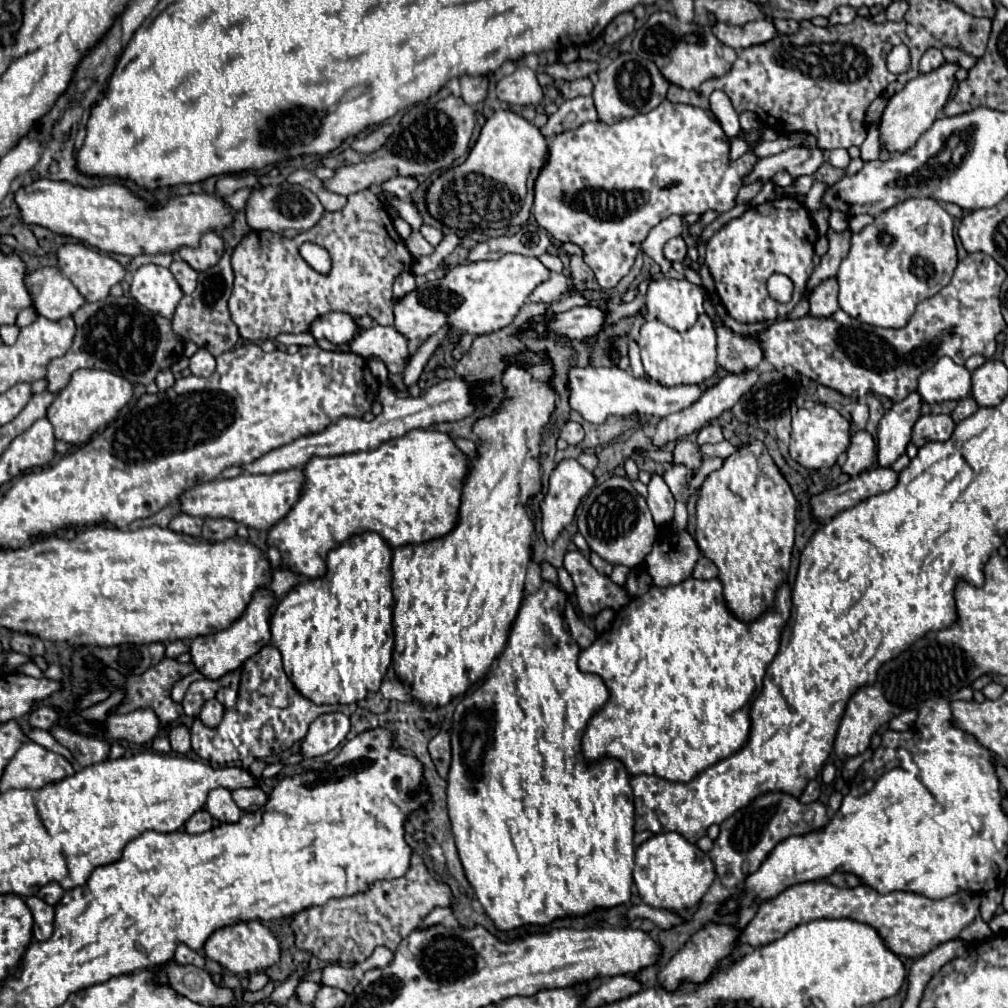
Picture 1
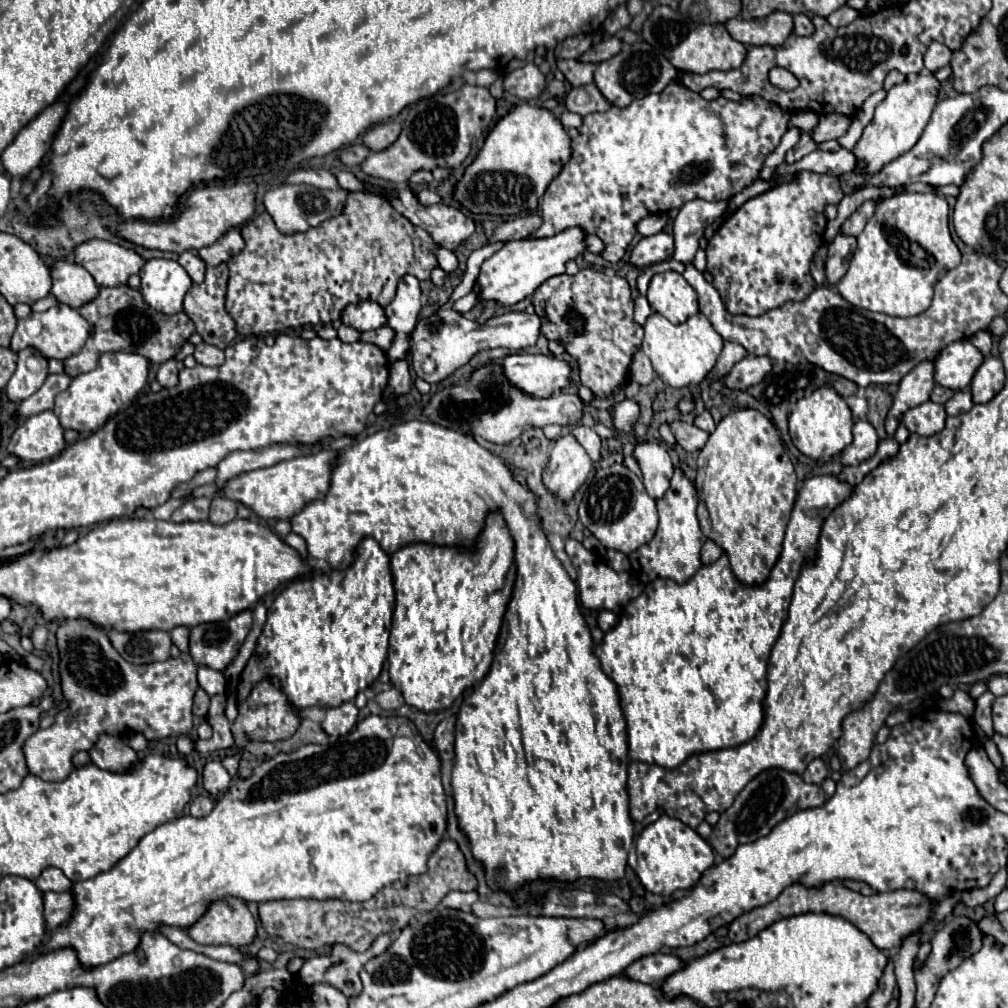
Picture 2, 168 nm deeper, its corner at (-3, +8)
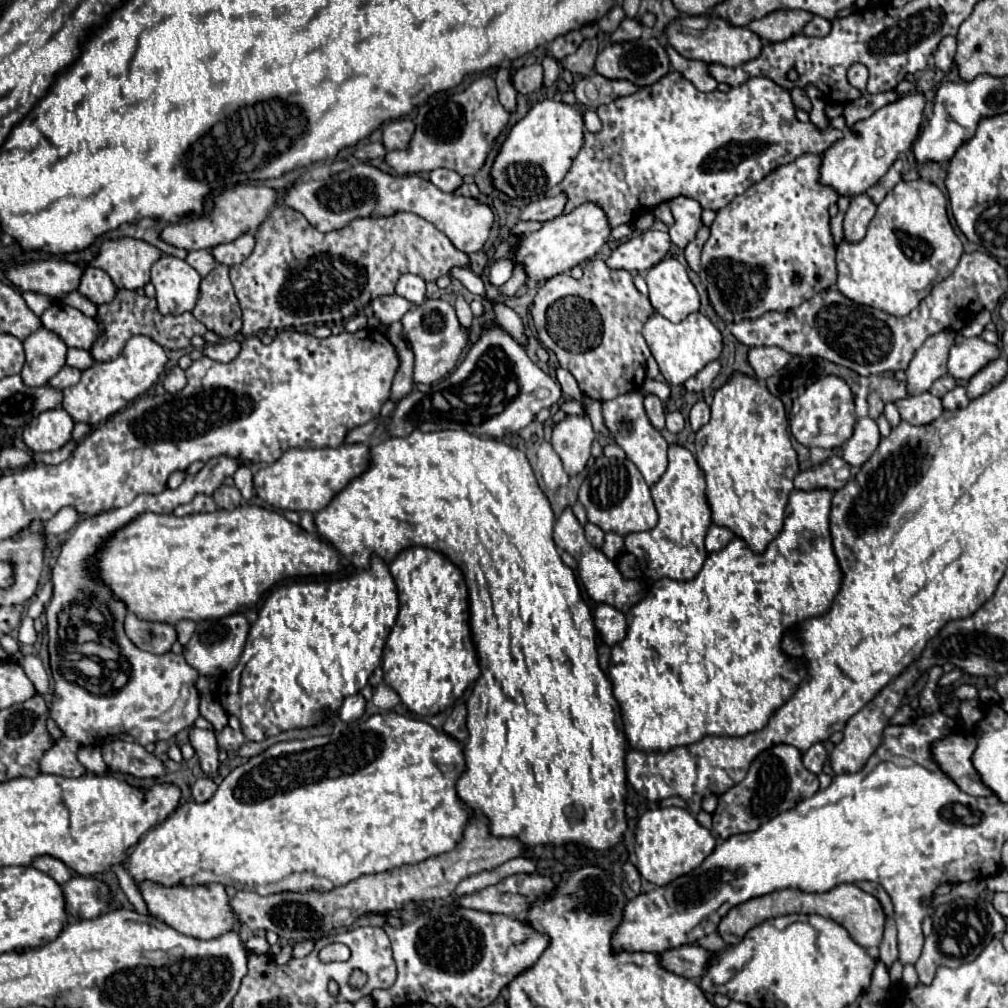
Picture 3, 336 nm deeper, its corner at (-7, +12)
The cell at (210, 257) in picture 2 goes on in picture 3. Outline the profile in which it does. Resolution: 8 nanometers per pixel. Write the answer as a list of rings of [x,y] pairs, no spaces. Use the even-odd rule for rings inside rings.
[[[244,233],[236,241],[222,243],[218,247],[214,247],[212,255],[218,263],[236,265],[236,263],[242,263],[252,253],[252,247],[254,247],[254,237],[250,233]]]

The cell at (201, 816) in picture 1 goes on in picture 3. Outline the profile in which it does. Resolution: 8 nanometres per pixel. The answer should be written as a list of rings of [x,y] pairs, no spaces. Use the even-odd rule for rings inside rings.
[[[202,777],[202,779],[198,779],[194,783],[192,797],[194,797],[196,803],[206,803],[206,801],[212,799],[212,795],[216,793],[216,789],[218,789],[218,785],[210,777]]]

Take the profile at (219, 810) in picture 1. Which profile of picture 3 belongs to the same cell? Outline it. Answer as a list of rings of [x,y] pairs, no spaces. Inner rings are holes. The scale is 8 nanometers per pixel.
[[[192,727],[190,729],[190,743],[196,749],[196,755],[200,757],[200,767],[204,771],[204,775],[216,779],[218,769],[220,769],[220,761],[218,761],[218,745],[216,745],[214,731],[204,731],[204,729]]]

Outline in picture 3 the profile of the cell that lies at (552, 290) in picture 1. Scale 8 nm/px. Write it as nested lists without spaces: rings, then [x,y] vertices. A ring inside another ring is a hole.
[[[590,259],[584,265],[582,279],[574,279],[568,273],[560,273],[548,279],[536,291],[530,313],[534,319],[534,327],[538,331],[538,341],[546,349],[556,353],[560,367],[568,369],[576,377],[580,389],[586,395],[598,401],[608,401],[642,387],[646,379],[646,361],[650,357],[650,349],[642,337],[642,327],[648,321],[648,317],[654,313],[654,309],[648,297],[638,293],[632,275],[628,271],[610,269],[602,259]]]

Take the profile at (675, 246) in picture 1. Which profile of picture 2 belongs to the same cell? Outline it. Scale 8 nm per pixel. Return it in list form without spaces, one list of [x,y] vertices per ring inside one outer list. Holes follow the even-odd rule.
[[[660,231],[656,235],[650,237],[642,237],[638,241],[638,245],[630,251],[628,257],[628,265],[636,267],[636,269],[646,269],[654,263],[662,263],[666,259],[670,259],[674,253],[674,239],[670,233]]]

